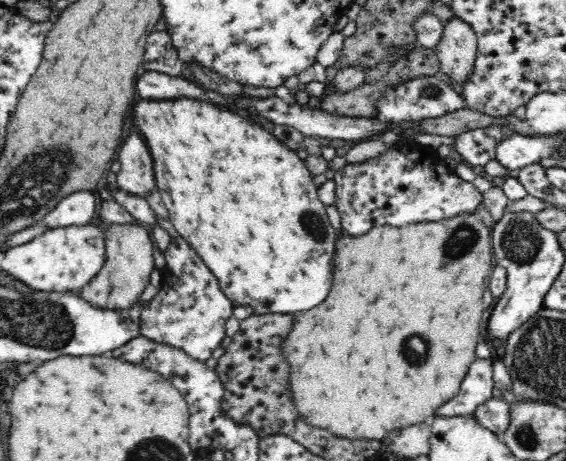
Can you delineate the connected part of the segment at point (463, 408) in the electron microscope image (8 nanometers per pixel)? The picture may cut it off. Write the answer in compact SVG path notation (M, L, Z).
M477 358L471 363L466 377L462 380L460 391L447 401L436 415L462 416L472 415L481 403L494 397L497 391L492 380L492 359Z

